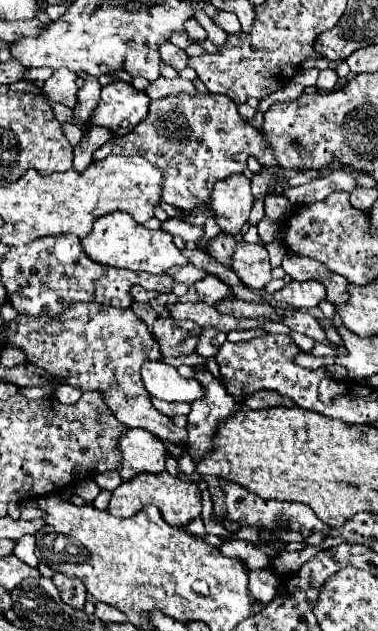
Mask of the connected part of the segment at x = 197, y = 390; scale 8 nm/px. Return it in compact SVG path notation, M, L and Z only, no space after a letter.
M161 360L145 362L141 368L141 376L143 376L143 384L147 392L153 398L159 398L165 402L191 404L205 396L203 386L195 378L179 376L177 368Z

